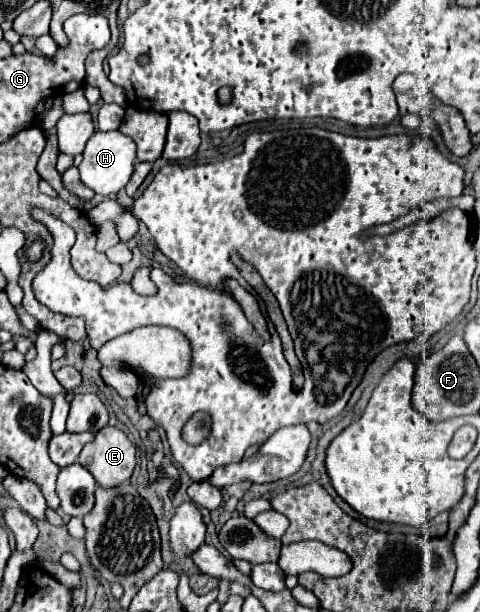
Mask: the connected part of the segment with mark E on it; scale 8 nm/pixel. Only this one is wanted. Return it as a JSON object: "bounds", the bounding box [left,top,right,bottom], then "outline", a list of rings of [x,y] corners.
{"bounds":[79,427,135,487],"outline":[[[103,427],[79,455],[79,463],[95,477],[101,487],[117,487],[135,469],[135,445],[117,427]]]}

